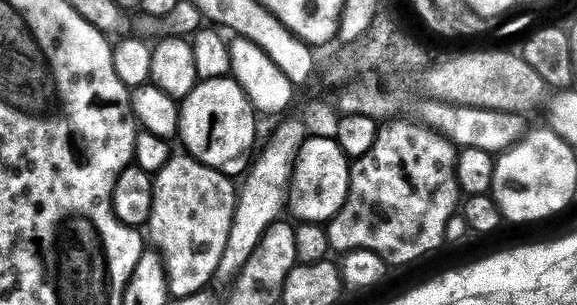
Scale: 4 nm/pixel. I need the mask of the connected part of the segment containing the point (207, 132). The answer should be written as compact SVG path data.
M232 77L206 79L197 82L196 87L182 100L179 108L180 128L178 139L184 142L183 150L207 166L230 169L256 143L256 119L258 112L248 99L246 92Z

